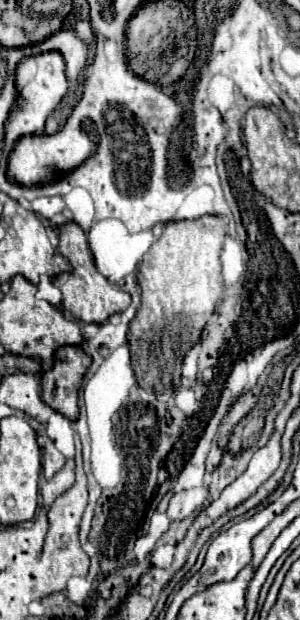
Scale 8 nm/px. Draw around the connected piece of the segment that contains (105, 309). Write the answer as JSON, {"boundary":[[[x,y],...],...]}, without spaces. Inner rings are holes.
{"boundary":[[[66,223],[64,231],[60,231],[58,237],[60,237],[60,245],[58,245],[60,255],[66,257],[70,265],[74,267],[72,273],[62,273],[52,281],[64,295],[64,301],[62,301],[64,309],[70,311],[76,317],[76,321],[82,321],[82,323],[104,323],[110,315],[124,311],[130,305],[130,295],[114,287],[104,275],[98,273],[92,261],[92,253],[88,249],[84,231],[76,223]]]}

